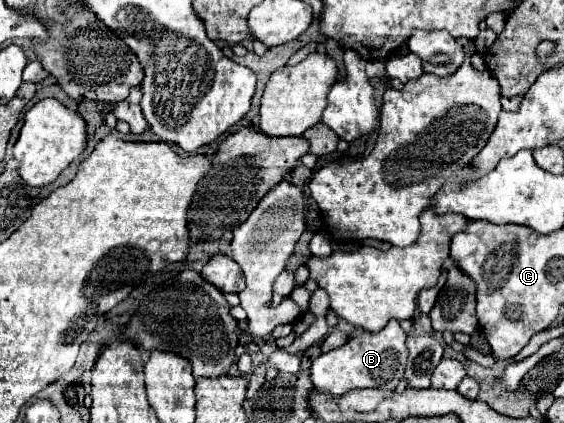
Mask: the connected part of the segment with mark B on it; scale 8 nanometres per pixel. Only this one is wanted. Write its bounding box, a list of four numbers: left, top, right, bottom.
[311,319,407,395]

